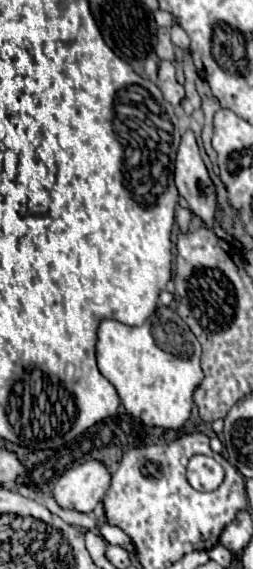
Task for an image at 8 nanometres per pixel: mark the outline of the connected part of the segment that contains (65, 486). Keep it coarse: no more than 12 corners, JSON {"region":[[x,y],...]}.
{"region":[[100,462],[66,470],[52,496],[90,514],[110,486]]}

